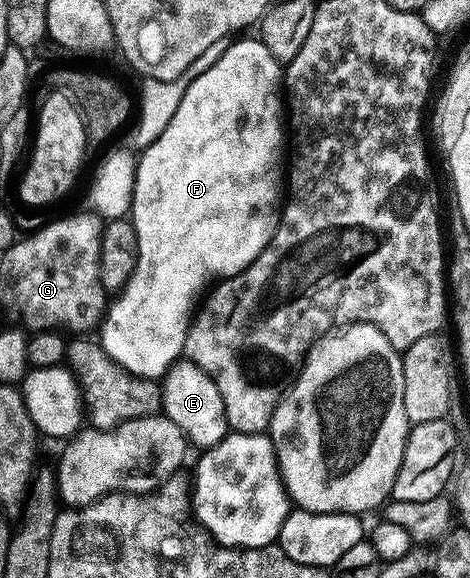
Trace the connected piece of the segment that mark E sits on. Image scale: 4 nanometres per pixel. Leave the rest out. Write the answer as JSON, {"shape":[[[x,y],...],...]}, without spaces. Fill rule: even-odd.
{"shape":[[[187,360],[173,361],[162,378],[162,410],[178,428],[182,428],[184,437],[193,447],[211,448],[216,446],[229,433],[226,412],[222,396],[214,380],[202,368]]]}

